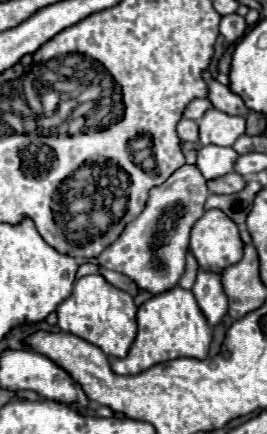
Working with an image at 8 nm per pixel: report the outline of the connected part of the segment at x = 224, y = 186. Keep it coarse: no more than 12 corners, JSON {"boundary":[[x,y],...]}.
{"boundary":[[236,171],[208,181],[218,195],[232,195],[244,189],[246,181]]}

